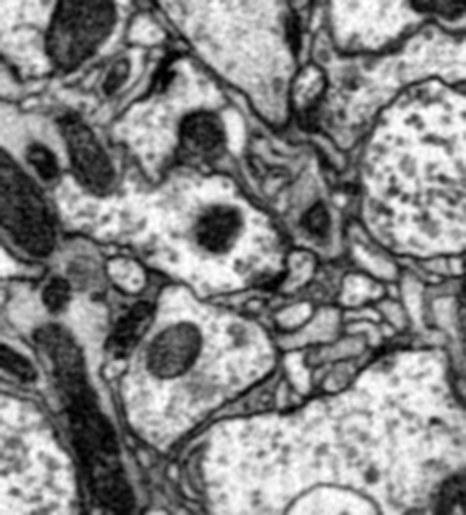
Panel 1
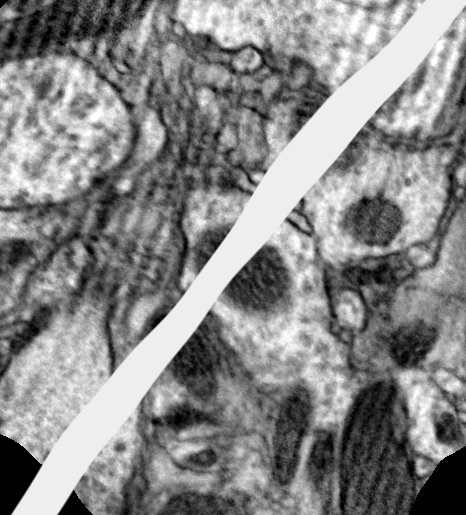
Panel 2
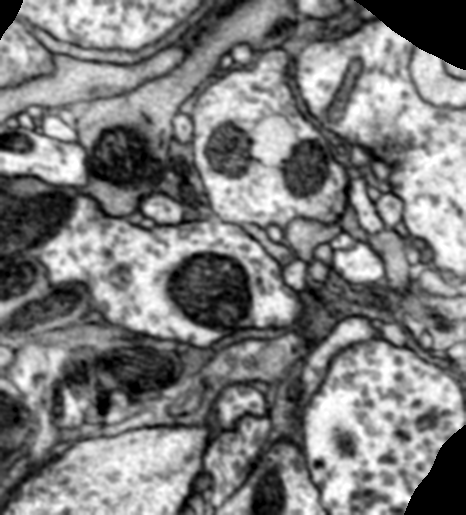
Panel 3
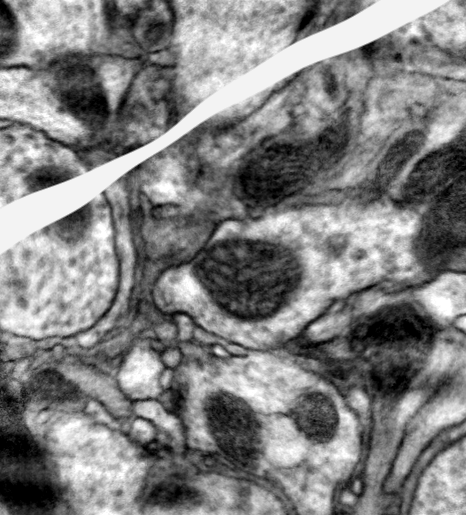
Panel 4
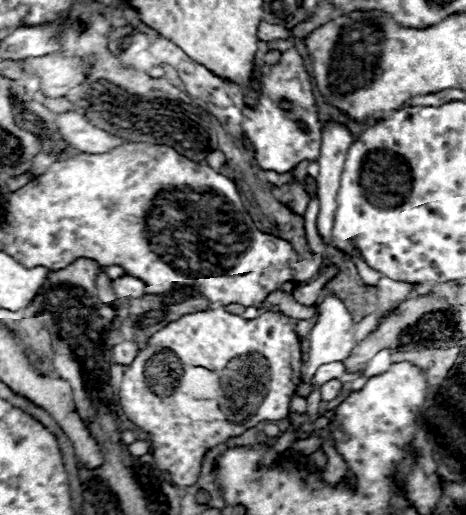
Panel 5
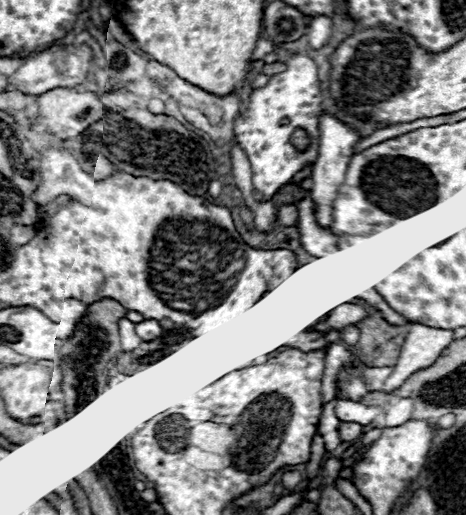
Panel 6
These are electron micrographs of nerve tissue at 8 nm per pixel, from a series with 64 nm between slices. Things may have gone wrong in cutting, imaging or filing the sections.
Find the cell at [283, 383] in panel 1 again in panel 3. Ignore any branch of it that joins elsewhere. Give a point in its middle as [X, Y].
[359, 157]

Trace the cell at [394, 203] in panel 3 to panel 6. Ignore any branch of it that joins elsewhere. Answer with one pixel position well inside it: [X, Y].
[349, 432]

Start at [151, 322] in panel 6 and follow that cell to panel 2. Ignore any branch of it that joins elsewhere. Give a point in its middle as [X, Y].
[349, 307]

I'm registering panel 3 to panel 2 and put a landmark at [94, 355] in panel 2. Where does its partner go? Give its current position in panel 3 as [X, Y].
[154, 443]

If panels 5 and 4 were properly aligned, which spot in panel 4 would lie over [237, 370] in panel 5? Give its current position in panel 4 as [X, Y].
[238, 410]

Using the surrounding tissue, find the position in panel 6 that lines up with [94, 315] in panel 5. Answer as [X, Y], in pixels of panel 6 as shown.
[93, 351]

